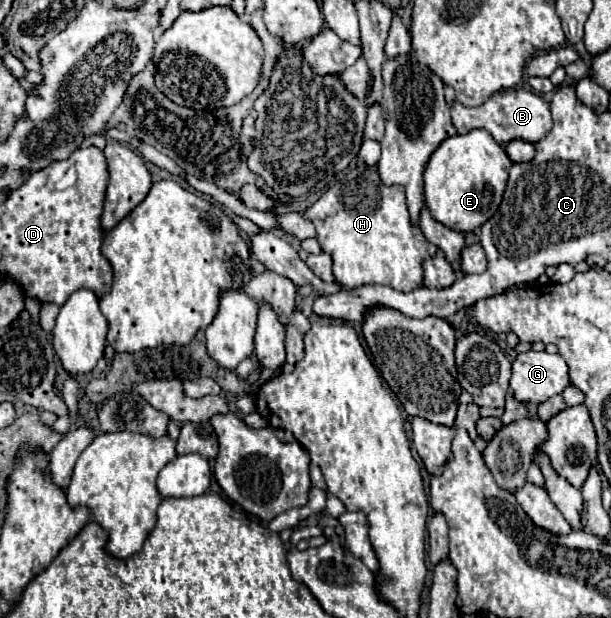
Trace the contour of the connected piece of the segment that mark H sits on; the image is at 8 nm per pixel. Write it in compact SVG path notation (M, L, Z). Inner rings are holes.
M366 166L364 172L336 182L306 210L306 216L316 226L322 250L334 260L336 282L346 288L384 284L410 292L422 286L422 260L436 256L438 250L410 220L404 188L382 184L376 166Z

